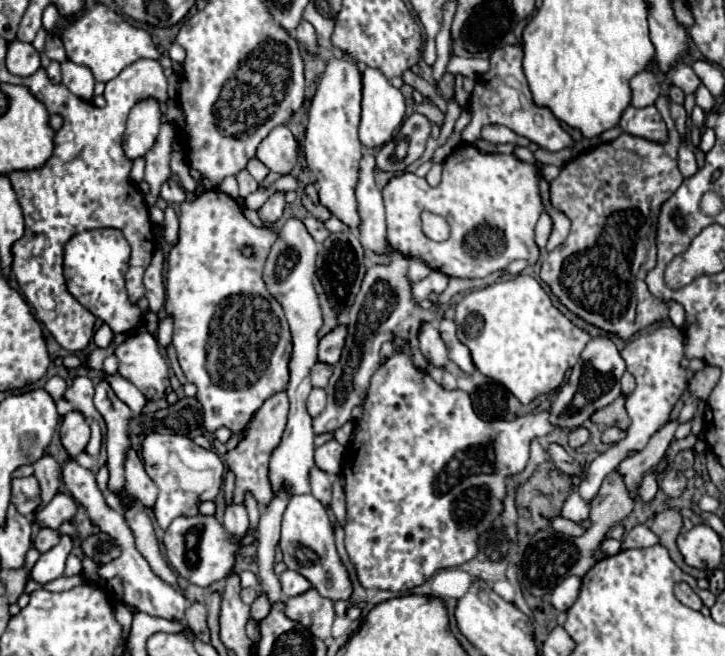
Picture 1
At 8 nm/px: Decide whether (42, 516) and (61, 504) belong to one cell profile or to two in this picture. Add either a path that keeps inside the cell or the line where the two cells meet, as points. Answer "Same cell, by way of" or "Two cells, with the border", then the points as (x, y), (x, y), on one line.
Same cell, by way of (51, 511)

